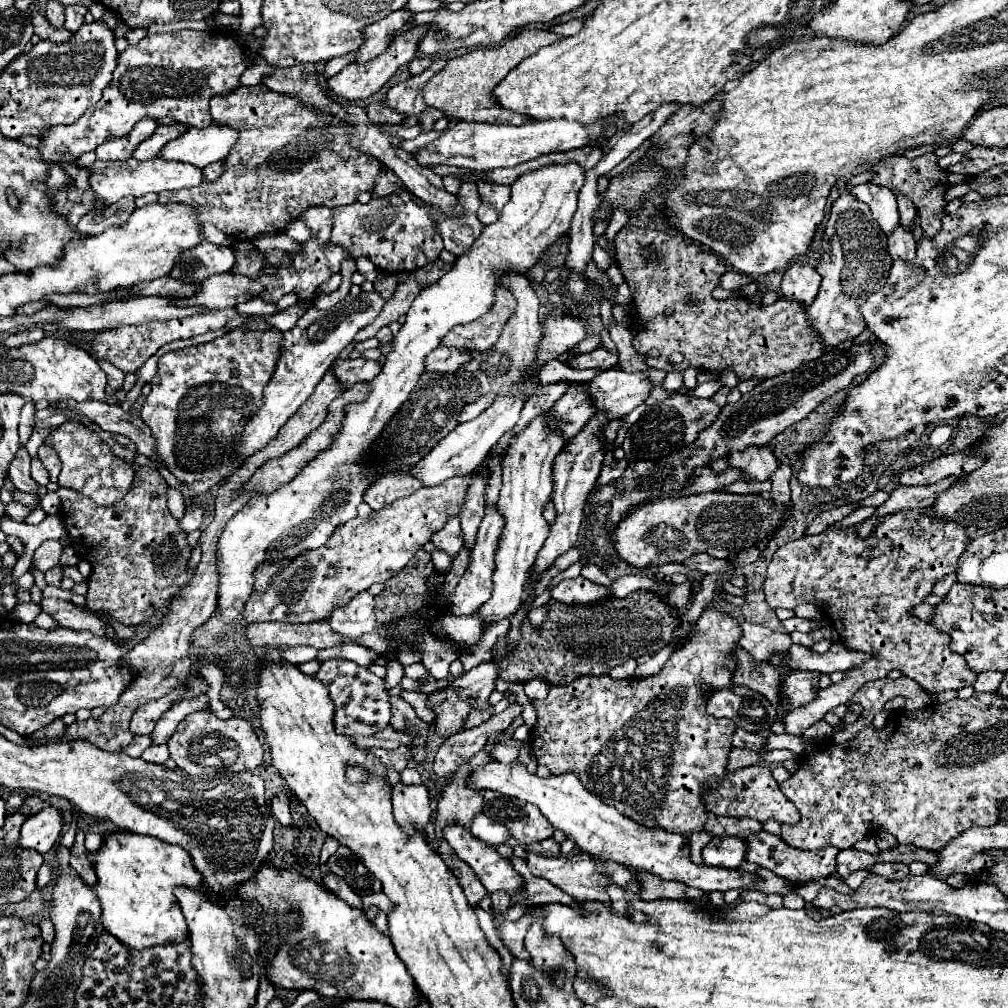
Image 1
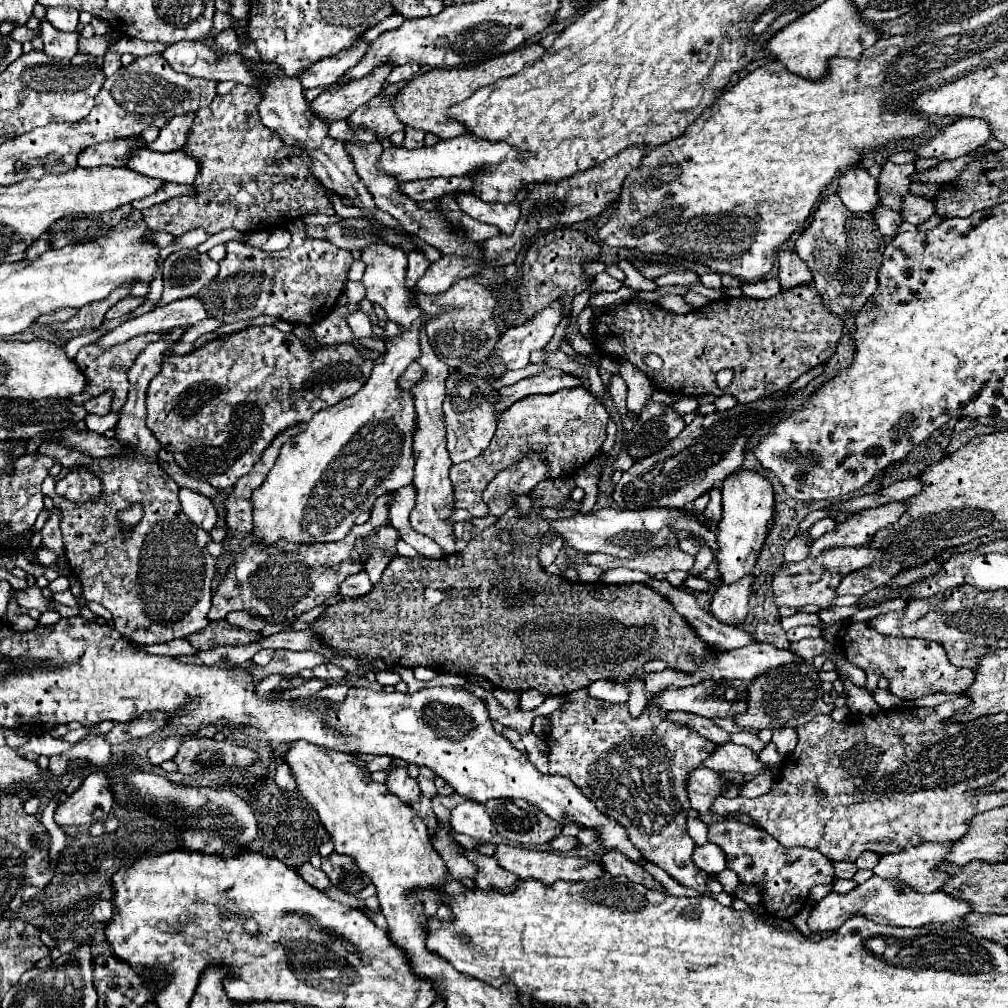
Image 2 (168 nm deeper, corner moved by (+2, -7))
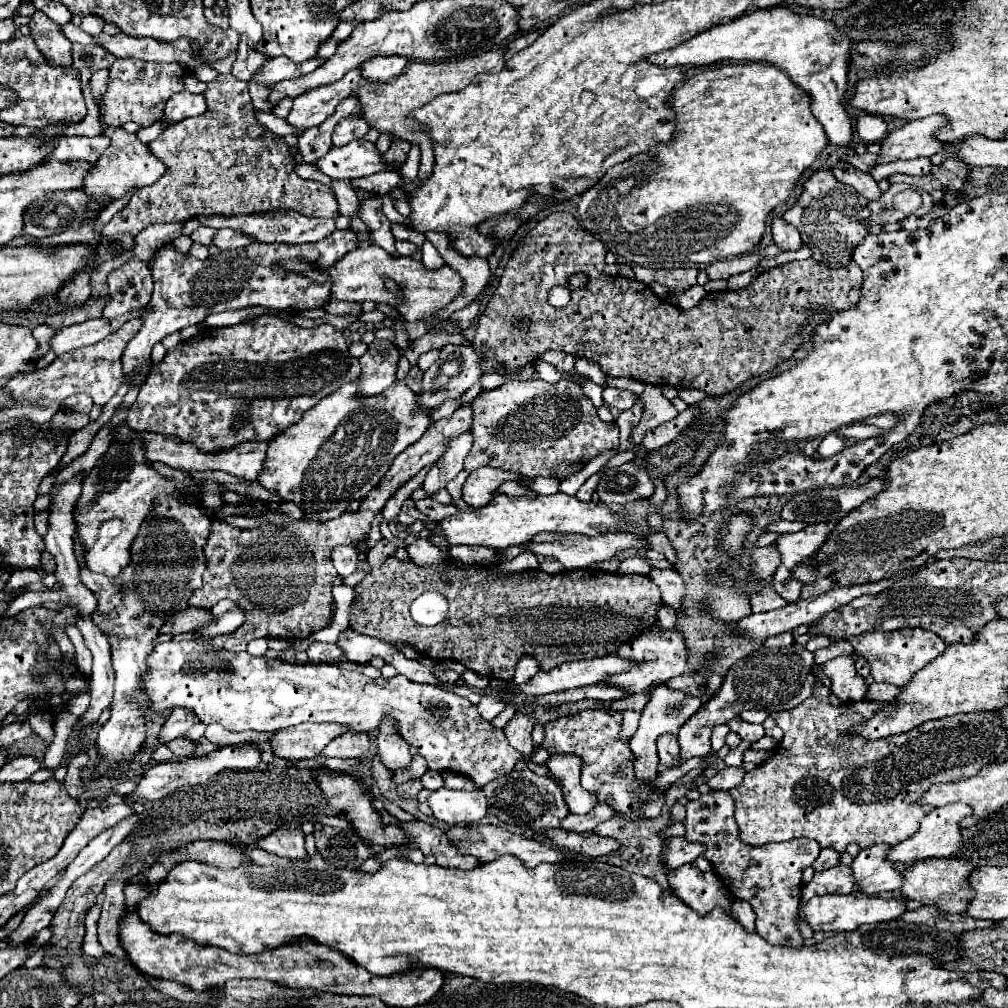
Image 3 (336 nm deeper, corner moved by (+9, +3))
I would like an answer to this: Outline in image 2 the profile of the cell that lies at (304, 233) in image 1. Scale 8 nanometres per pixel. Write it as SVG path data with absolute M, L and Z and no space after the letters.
M279 228L275 232L271 232L269 240L265 242L265 246L261 250L265 252L273 252L273 250L283 250L287 244L291 242L291 234L285 230L285 228Z

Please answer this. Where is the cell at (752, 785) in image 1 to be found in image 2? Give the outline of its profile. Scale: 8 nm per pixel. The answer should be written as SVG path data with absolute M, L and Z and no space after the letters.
M699 766L697 770L693 770L687 780L687 792L689 792L693 810L697 814L711 814L713 800L723 796L723 790L729 786L735 786L735 782L725 780L723 774L715 770L709 770L705 766Z

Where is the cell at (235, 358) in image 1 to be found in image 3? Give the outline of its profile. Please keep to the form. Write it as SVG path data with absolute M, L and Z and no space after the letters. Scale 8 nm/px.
M266 314L226 328L204 328L194 338L168 350L164 360L152 366L136 402L130 406L126 424L136 432L170 434L196 444L204 452L216 452L246 440L270 440L296 424L322 398L358 376L360 362L350 356L342 330L330 324L298 328Z

